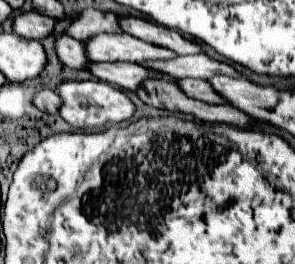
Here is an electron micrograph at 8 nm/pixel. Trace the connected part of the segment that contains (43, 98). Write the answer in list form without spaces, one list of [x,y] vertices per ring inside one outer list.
[[[41,89],[33,95],[33,105],[45,113],[57,113],[55,107],[59,109],[59,95],[55,95],[55,91]]]

